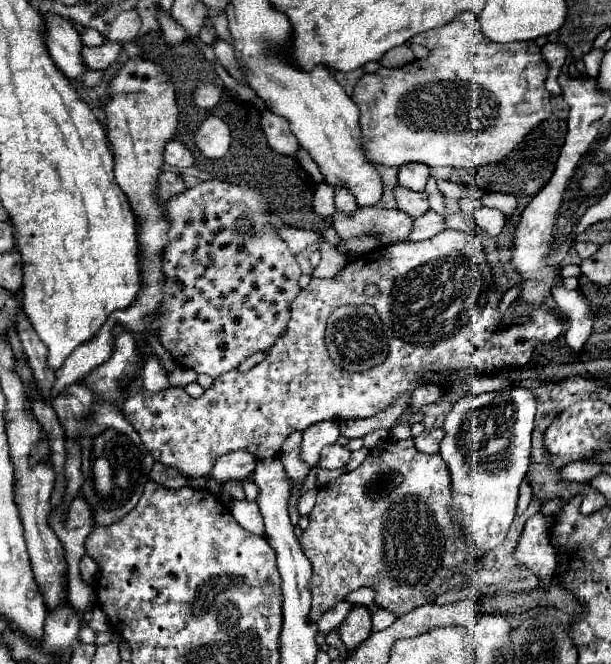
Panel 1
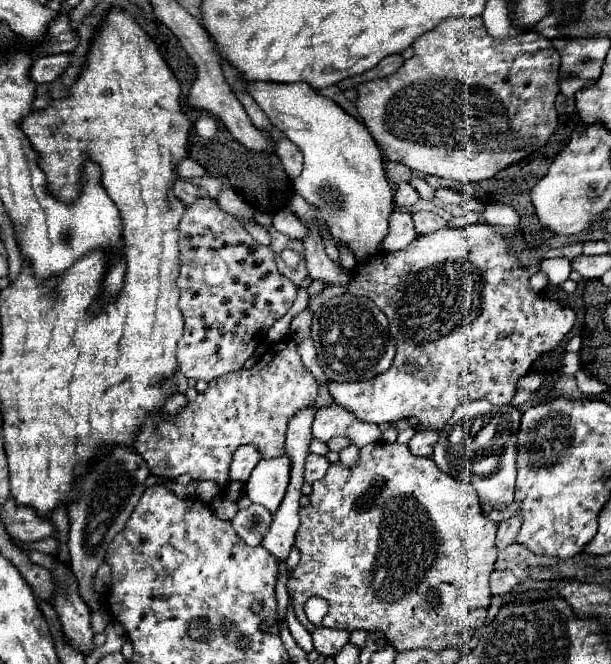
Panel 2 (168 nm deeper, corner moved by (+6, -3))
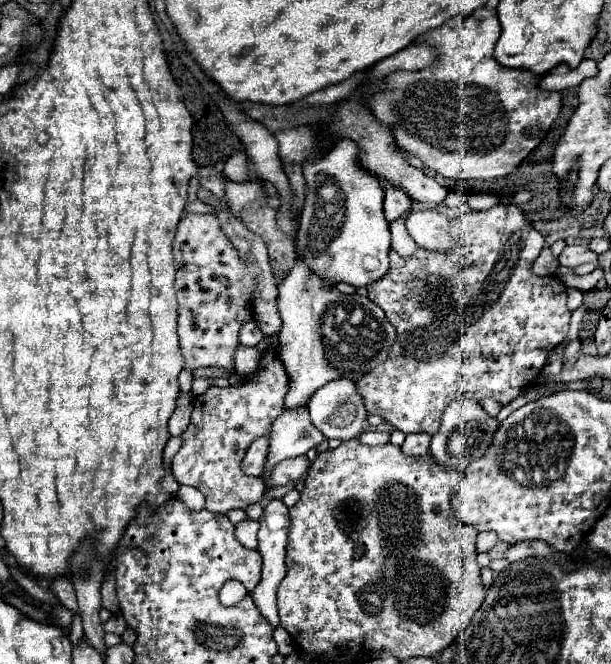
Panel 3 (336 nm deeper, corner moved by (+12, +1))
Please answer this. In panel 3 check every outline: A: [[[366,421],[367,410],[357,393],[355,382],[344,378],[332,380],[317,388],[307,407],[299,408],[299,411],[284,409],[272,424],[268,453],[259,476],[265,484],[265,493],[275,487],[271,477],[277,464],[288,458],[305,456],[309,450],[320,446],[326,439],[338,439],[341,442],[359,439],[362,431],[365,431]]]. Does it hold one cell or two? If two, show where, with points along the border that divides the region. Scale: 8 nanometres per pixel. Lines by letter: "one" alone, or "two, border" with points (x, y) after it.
A: two, border (307, 407), (306, 410), (311, 423), (326, 438)

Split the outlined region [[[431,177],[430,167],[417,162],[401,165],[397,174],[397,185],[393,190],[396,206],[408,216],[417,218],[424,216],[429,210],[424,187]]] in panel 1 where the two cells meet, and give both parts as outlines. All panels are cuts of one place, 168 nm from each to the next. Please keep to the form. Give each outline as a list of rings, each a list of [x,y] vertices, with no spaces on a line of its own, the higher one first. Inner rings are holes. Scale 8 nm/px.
[[[417,162],[401,165],[397,174],[397,184],[403,185],[404,188],[411,191],[424,192],[425,185],[431,177],[430,167]]]
[[[397,184],[393,190],[396,206],[400,211],[408,213],[408,216],[417,218],[424,216],[429,210],[427,195],[424,192],[411,191]]]

